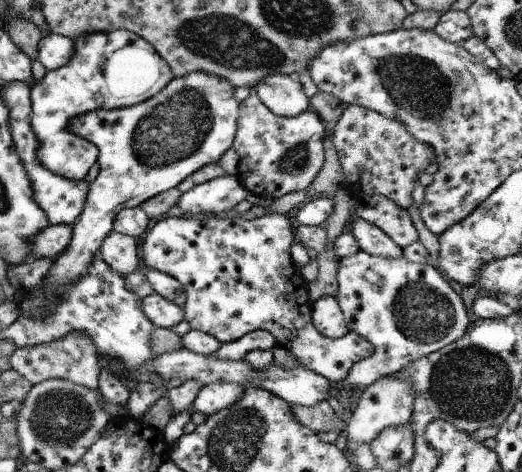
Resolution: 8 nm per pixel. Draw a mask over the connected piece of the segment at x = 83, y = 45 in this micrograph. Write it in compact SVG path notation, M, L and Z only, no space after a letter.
M114 29L108 33L90 33L88 37L78 37L73 41L76 53L72 55L72 61L60 69L48 71L42 80L32 86L30 124L34 136L38 139L36 155L40 163L56 175L78 181L84 180L90 168L97 163L99 150L88 139L72 133L68 125L74 121L74 117L80 118L84 113L98 109L112 110L139 105L162 91L174 77L168 63L148 41L136 33Z

